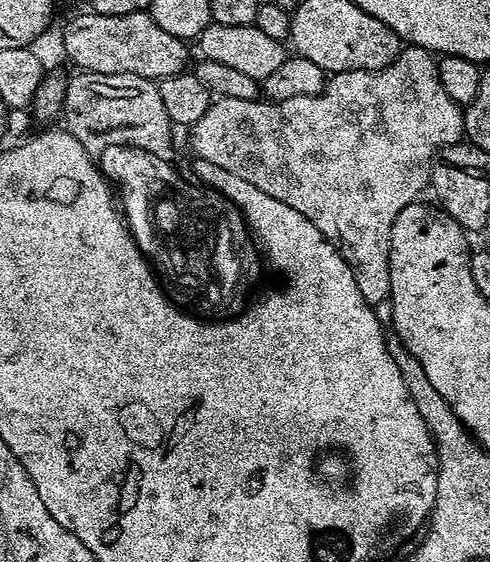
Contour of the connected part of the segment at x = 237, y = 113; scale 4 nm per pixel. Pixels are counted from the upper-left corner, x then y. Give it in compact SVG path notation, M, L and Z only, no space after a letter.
M404 46L399 56L388 67L380 71L366 71L353 69L352 71L336 71L323 84L323 91L313 97L289 97L278 101L237 101L236 99L216 98L205 109L205 117L189 128L191 147L194 154L205 161L213 161L213 165L221 165L221 169L242 177L257 189L269 193L269 197L277 197L277 201L285 201L285 205L297 209L301 217L313 221L317 229L340 251L345 261L353 269L353 277L357 281L357 289L361 289L361 297L372 305L386 304L391 298L391 282L389 281L389 249L391 248L391 234L393 221L397 221L397 213L405 209L410 203L416 202L424 190L428 190L431 181L431 160L438 155L443 147L460 142L463 134L464 108L445 93L439 77L439 65L436 56L423 47Z

